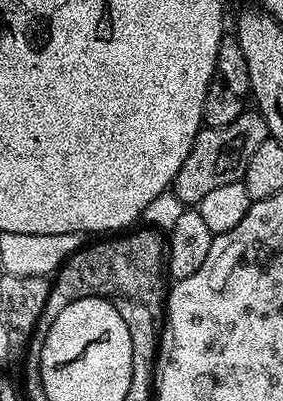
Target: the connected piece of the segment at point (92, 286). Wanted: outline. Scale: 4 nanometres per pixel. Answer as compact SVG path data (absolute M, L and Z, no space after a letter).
M149 227L135 228L109 239L98 239L95 245L75 248L67 256L66 262L57 273L53 274L48 291L48 303L44 303L44 311L40 311L40 319L36 319L36 327L26 345L25 360L37 362L38 352L42 350L40 339L48 335L48 327L56 320L56 315L68 307L68 303L76 303L81 297L105 297L110 285L118 285L118 281L161 281L164 279L164 237L159 230Z

